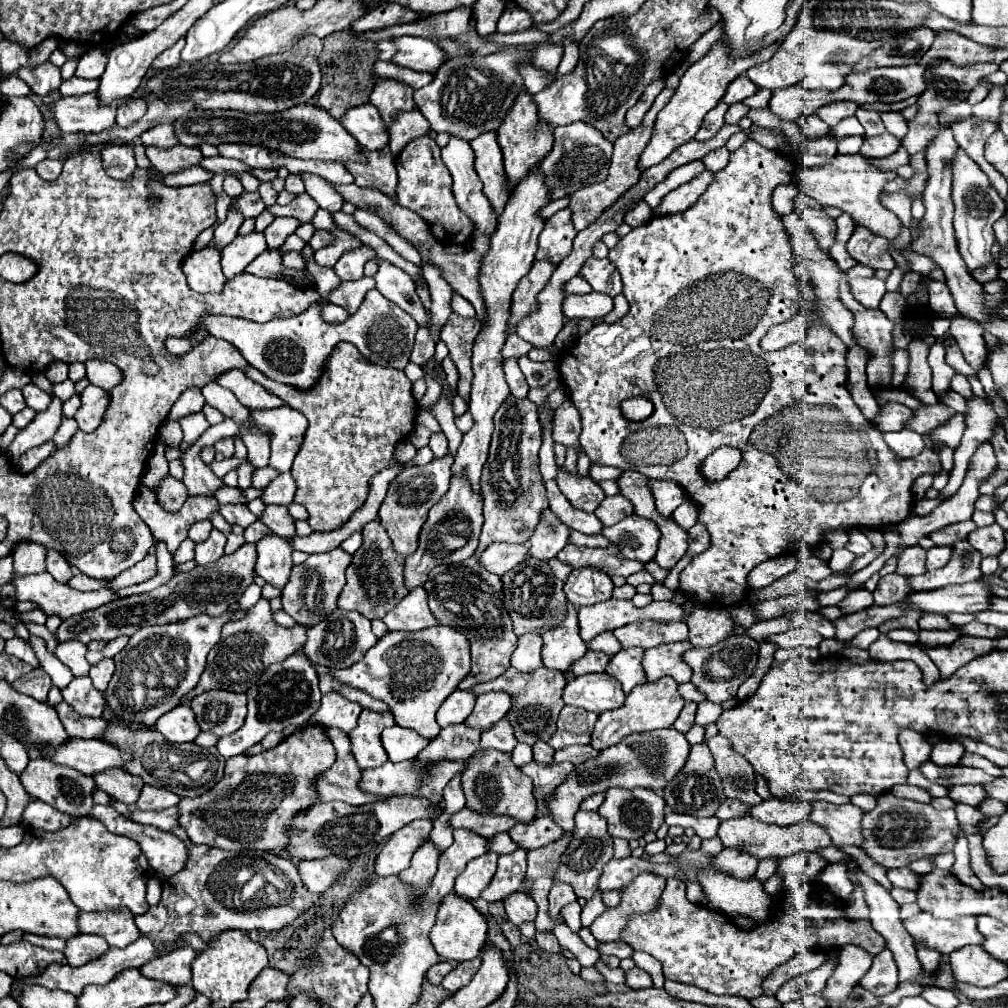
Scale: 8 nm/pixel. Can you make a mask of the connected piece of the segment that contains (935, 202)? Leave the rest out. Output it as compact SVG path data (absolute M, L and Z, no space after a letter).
M940 129L940 133L936 135L936 139L932 141L932 145L928 145L928 149L926 149L928 173L930 173L928 185L926 185L926 189L922 193L922 203L924 203L926 211L924 211L922 221L920 221L920 237L912 241L910 249L914 253L922 253L922 255L930 257L934 263L938 263L942 267L944 275L946 275L946 285L950 287L950 291L954 295L954 301L956 301L956 307L960 309L960 313L966 315L966 317L970 317L970 319L976 319L976 321L984 323L990 317L984 317L980 313L982 285L976 283L970 277L970 273L968 273L968 269L964 265L964 259L960 257L953 228L954 205L951 198L952 159L956 155L956 151L958 151L958 143L954 141L951 129Z

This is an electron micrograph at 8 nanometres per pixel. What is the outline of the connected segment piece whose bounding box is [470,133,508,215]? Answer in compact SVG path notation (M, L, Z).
M482 133L470 141L470 147L474 151L474 169L484 185L482 191L498 215L508 201L508 189L504 189L504 161L496 133Z

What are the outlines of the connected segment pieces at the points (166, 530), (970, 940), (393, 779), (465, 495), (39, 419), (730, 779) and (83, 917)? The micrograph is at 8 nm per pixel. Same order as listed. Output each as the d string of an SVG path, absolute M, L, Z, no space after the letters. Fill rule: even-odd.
M147 487L139 488L134 501L134 509L150 527L156 541L164 541L170 553L174 553L188 537L188 529L196 521L210 519L218 507L220 505L214 497L188 497L176 513L169 513L159 506L155 493Z
M918 913L912 919L904 921L904 927L914 937L916 943L924 941L928 947L936 949L942 955L950 955L952 951L984 943L982 933L976 927L976 917L968 919L936 919L928 913Z
M418 759L414 761L402 761L402 763L390 763L386 761L382 767L376 769L364 769L362 771L362 781L360 781L360 789L364 789L366 793L376 793L376 795L406 795L406 797L424 797L432 803L440 803L442 801L442 791L448 785L448 781L452 777L456 777L458 773L462 773L468 767L470 759L464 761L436 761L436 763L422 763Z
M452 477L450 489L430 509L430 515L422 527L422 533L420 533L420 545L418 545L416 553L412 553L406 559L404 579L406 579L408 589L418 587L418 585L410 585L410 583L422 583L424 585L424 577L428 575L428 569L432 569L434 565L442 565L444 561L468 559L478 547L482 523L484 523L484 519L482 519L482 497L480 497L480 493L476 493L472 489L472 485L468 483L466 477Z
M52 397L52 403L48 405L48 409L36 413L32 423L26 425L24 429L20 429L18 437L10 443L8 455L10 455L12 463L18 463L20 455L26 453L28 449L50 441L54 437L56 429L60 427L60 423L62 423L62 401L58 397Z
M720 733L706 743L714 757L714 767L722 779L722 793L728 799L738 799L748 807L762 803L764 799L756 793L756 773L752 765L740 757L740 753L732 753L732 747L720 737Z
M106 909L96 913L80 911L78 933L100 935L110 947L124 947L140 937L140 931L134 925L134 917L128 913L128 909Z

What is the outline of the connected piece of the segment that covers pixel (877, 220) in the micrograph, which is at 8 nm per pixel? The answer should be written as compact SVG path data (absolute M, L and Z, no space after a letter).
M836 153L836 157L830 163L816 165L816 167L803 166L797 174L797 184L800 191L814 197L818 203L838 207L844 213L848 213L858 225L864 225L872 229L876 235L882 235L894 241L900 233L900 219L894 213L880 207L880 201L878 201L886 181L892 181L894 177L896 177L896 171L886 171L886 169L882 171L880 167L866 163L866 157L860 153L854 153L854 155Z

